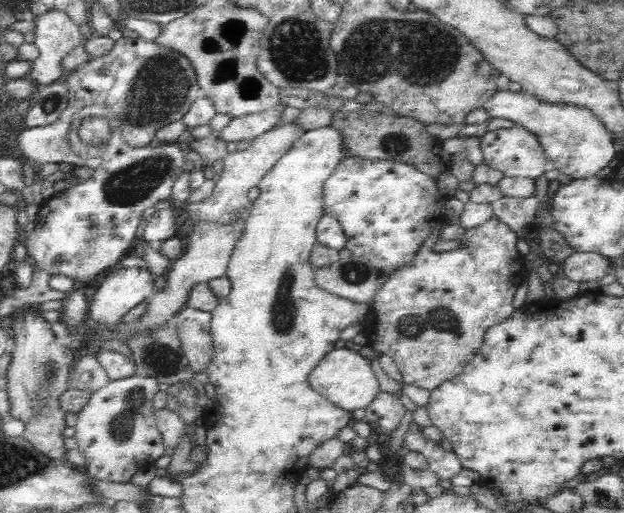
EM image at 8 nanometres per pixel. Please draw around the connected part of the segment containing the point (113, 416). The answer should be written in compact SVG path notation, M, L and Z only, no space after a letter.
M131 375L116 381L108 381L103 388L99 388L91 395L89 402L78 413L78 422L73 426L77 449L85 458L82 470L91 479L113 483L131 483L136 472L154 463L154 460L166 454L162 434L156 428L153 404L155 393L161 388L160 382L152 376Z

